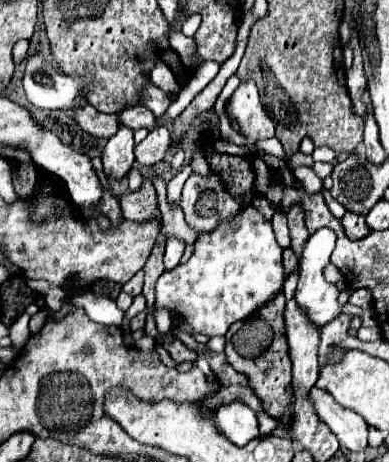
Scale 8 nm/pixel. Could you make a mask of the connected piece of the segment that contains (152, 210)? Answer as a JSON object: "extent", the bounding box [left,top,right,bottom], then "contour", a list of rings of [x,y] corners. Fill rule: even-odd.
{"extent":[109,178,161,224],"contour":[[[127,178],[109,180],[109,186],[115,192],[121,192],[119,204],[123,208],[123,216],[131,222],[149,222],[157,220],[161,224],[161,210],[157,204],[157,192],[151,180],[145,180],[143,188],[135,194],[127,194]]]}

